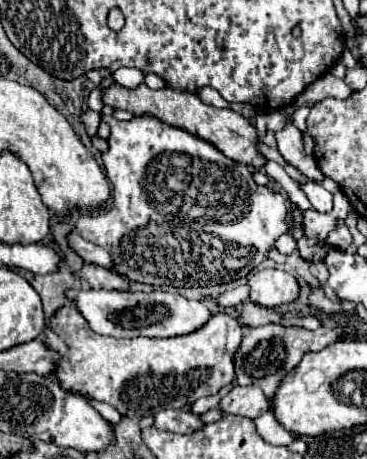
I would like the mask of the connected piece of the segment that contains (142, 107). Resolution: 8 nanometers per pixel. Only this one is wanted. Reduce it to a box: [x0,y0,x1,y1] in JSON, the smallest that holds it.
[103,84,267,168]

